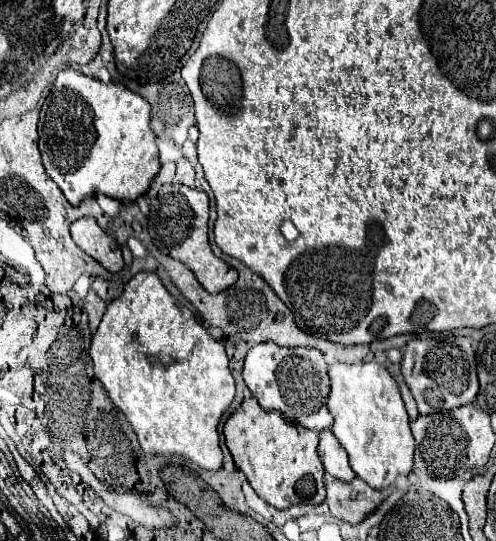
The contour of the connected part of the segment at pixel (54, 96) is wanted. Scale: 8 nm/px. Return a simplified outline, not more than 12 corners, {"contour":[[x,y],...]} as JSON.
{"contour":[[75,69],[39,151],[71,205],[135,201],[161,167],[149,103]]}

